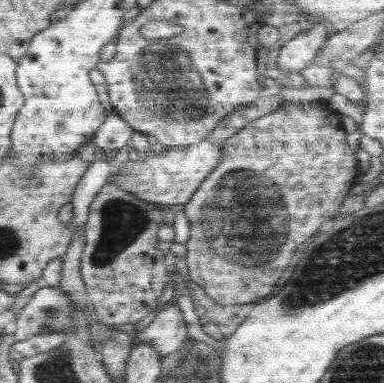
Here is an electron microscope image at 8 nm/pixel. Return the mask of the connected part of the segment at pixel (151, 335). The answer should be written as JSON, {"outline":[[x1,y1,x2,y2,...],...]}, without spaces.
{"outline":[[175,304,167,306,144,330,136,332,131,349,140,342,146,342,151,344,162,358,167,358,166,355,173,358,184,351,186,339,189,339,189,336,185,321,179,304]]}

